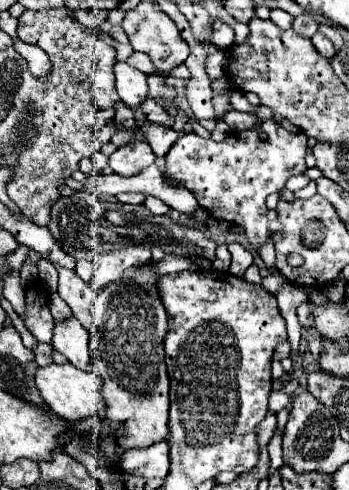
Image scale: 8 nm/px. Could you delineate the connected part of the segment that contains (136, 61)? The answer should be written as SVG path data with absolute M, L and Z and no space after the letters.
M132 51L132 55L130 55L126 61L128 61L132 67L140 69L142 73L152 73L152 71L156 71L156 67L152 65L150 57L144 55L144 53L140 53L140 51Z

